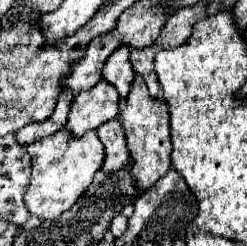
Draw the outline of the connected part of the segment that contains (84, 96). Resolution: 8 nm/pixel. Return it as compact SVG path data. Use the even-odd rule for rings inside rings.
M102 78L96 86L80 92L74 98L74 106L70 110L66 128L74 136L82 136L86 130L96 130L106 120L118 118L120 102L122 100L118 90Z

